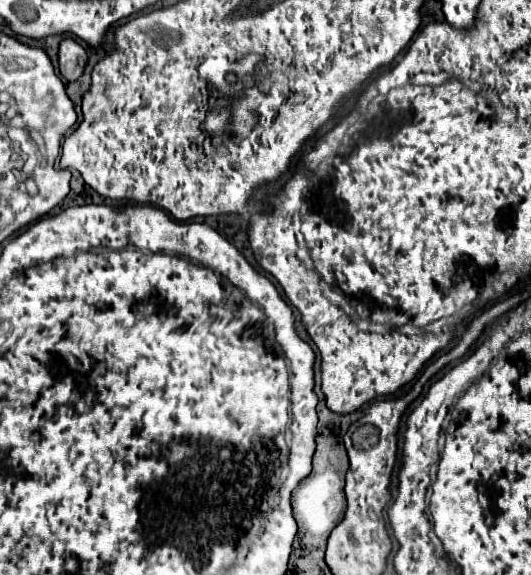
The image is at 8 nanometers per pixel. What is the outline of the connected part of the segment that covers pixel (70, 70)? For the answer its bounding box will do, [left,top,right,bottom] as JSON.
[58,39,88,81]

